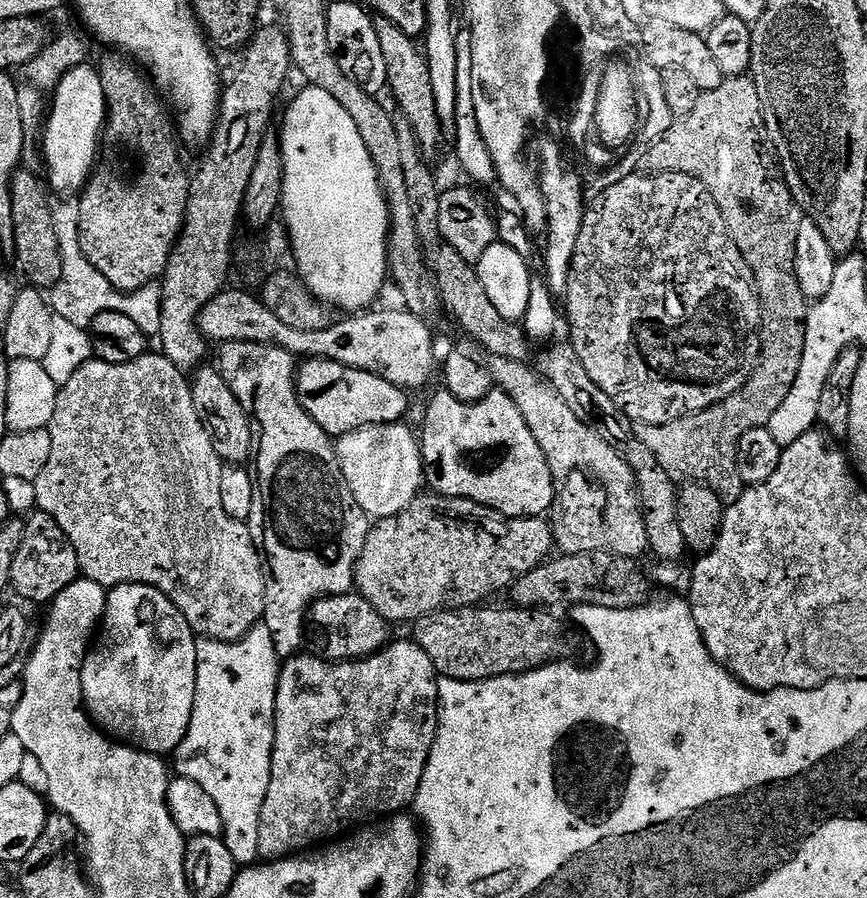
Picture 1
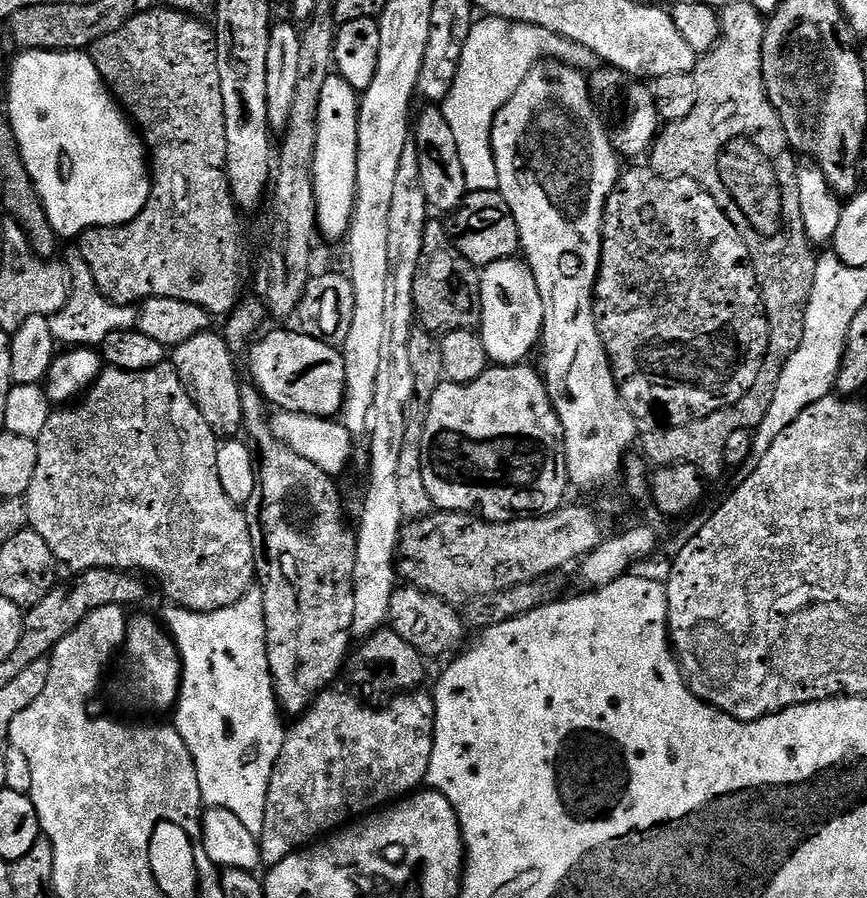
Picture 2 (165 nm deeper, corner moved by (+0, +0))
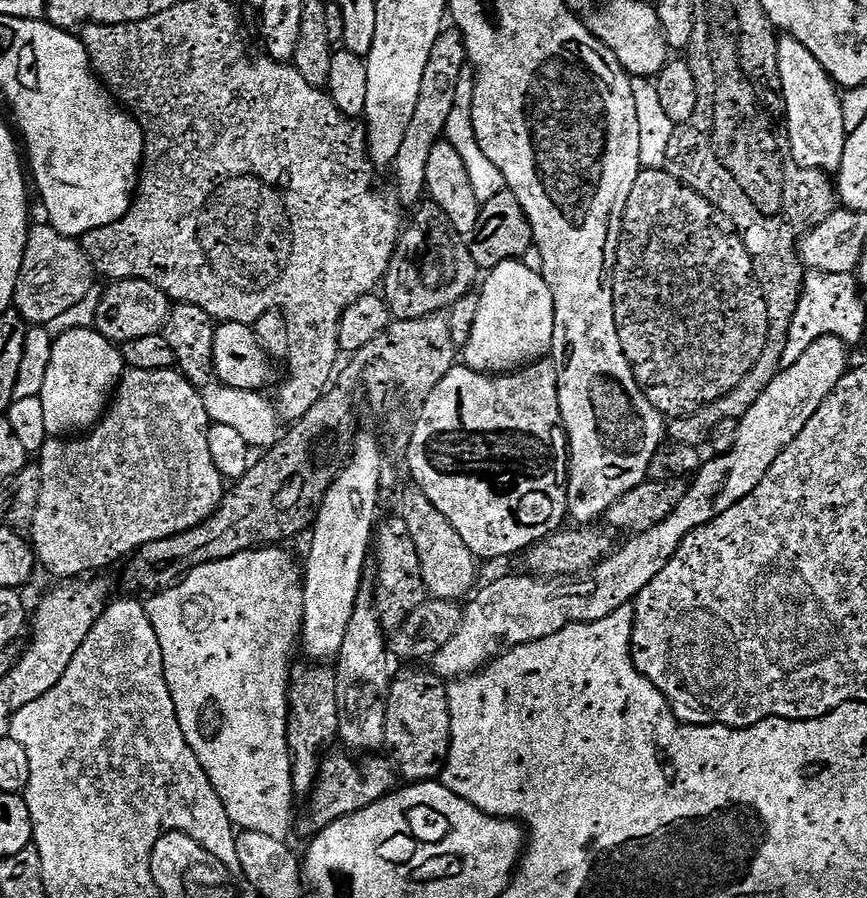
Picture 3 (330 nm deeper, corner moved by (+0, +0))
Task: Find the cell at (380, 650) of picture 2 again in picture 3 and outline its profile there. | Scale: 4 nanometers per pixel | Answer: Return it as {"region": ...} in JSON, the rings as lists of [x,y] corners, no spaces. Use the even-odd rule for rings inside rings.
{"region":[[[430,670],[399,673],[388,691],[384,735],[384,748],[399,779],[408,784],[435,781],[444,771],[451,741],[448,684]]]}

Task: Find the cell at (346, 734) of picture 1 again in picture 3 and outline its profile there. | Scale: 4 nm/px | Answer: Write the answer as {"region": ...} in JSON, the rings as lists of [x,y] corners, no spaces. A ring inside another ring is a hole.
{"region":[[[339,750],[331,756],[325,755],[320,761],[320,779],[316,781],[310,795],[307,797],[308,809],[304,817],[299,817],[298,832],[305,838],[311,838],[321,832],[326,826],[338,822],[338,818],[346,818],[393,791],[398,784],[398,773],[387,759],[379,760],[379,755],[372,754],[361,764],[355,764],[353,757],[347,751]]]}

